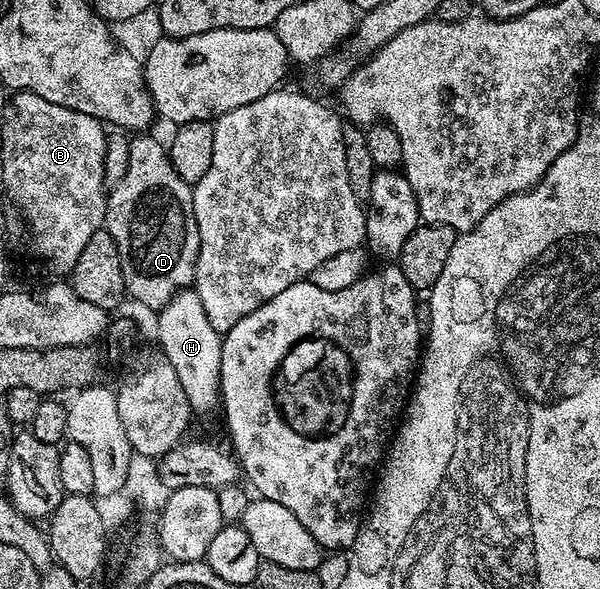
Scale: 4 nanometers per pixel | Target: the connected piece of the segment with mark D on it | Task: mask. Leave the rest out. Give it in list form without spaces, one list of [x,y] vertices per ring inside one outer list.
[[[143,132],[131,138],[129,168],[125,171],[125,177],[116,186],[110,187],[107,196],[107,221],[105,229],[109,232],[109,236],[113,236],[113,241],[117,244],[117,256],[121,256],[121,272],[125,272],[125,288],[128,295],[132,299],[135,297],[141,305],[148,306],[152,312],[158,312],[162,310],[165,304],[169,304],[169,300],[173,300],[173,296],[178,290],[188,289],[196,281],[195,269],[197,268],[197,256],[199,255],[199,233],[197,232],[197,216],[193,212],[192,183],[181,180],[181,176],[177,176],[177,172],[171,163],[168,147],[164,143],[162,146],[157,139],[150,138],[149,135],[150,133]]]

